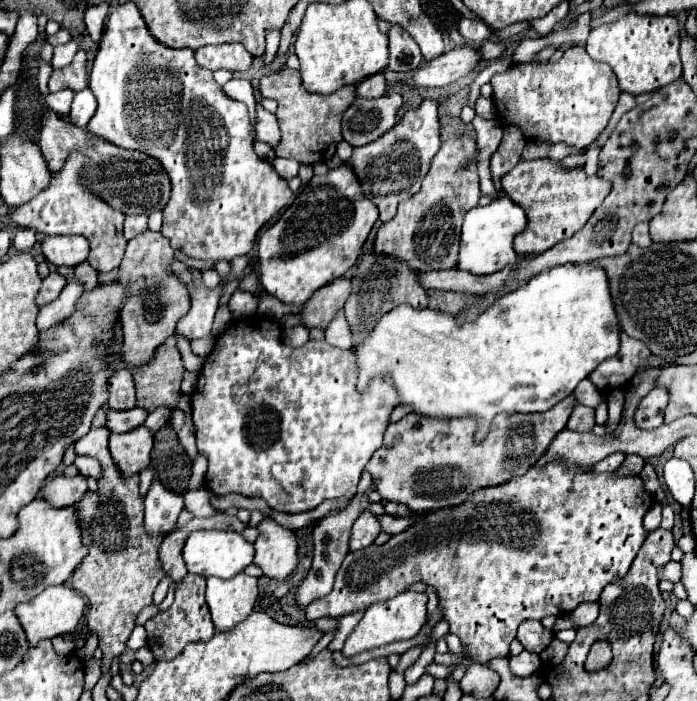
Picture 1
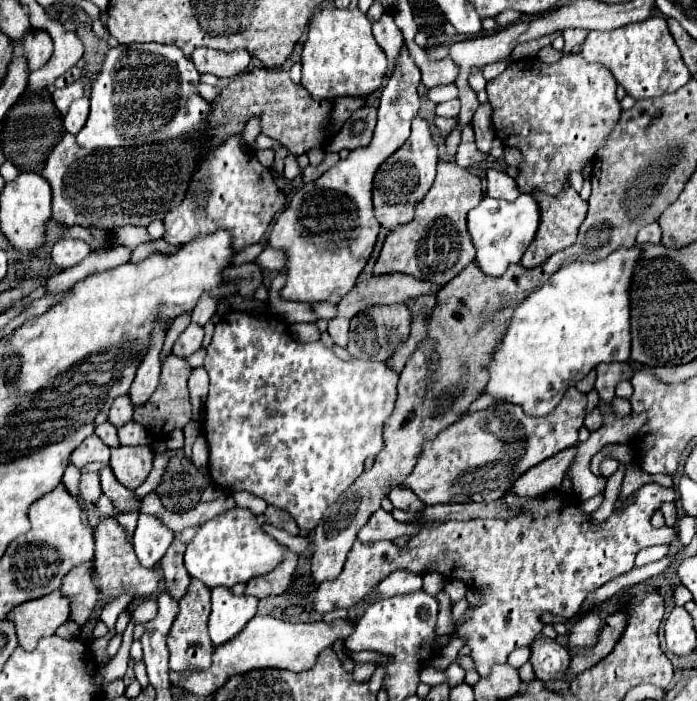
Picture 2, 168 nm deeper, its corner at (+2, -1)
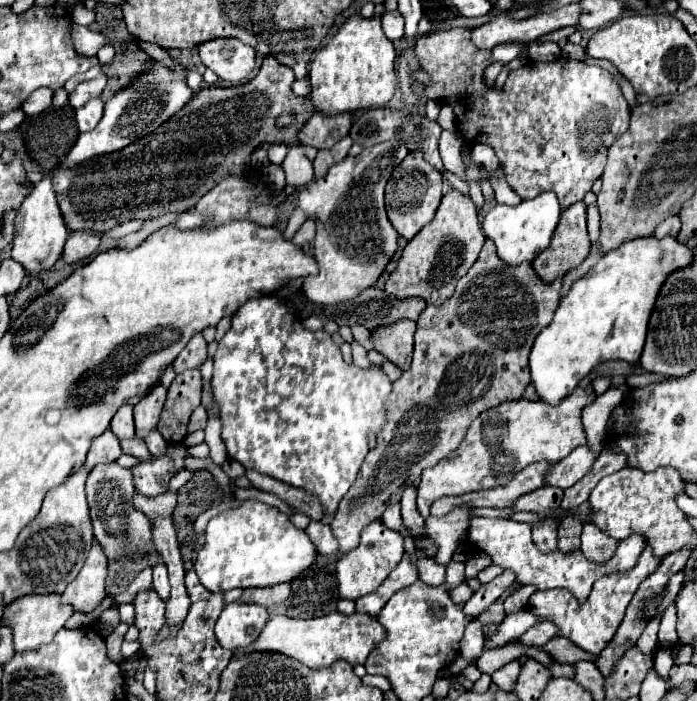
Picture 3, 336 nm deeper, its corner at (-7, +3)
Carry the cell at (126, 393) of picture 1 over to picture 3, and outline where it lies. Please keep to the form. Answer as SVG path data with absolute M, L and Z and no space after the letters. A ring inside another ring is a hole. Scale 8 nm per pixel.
M122 405L122 409L118 409L118 413L114 415L112 423L110 423L112 433L118 439L130 439L134 437L134 417L132 417L132 405Z

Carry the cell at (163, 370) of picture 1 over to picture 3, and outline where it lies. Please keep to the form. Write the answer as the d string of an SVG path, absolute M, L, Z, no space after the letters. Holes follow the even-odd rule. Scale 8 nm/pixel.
M198 369L176 375L158 421L158 431L168 443L180 443L186 437L186 425L192 411L200 405L202 377Z

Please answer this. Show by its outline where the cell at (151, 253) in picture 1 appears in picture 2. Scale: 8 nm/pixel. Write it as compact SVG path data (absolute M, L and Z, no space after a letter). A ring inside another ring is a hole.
M157 321L155 333L153 333L153 345L151 345L149 353L145 355L143 363L139 365L137 377L135 377L131 391L129 391L133 407L141 407L155 393L155 389L159 385L159 373L161 373L159 353L161 353L161 347L163 347L163 339L165 339L165 329Z

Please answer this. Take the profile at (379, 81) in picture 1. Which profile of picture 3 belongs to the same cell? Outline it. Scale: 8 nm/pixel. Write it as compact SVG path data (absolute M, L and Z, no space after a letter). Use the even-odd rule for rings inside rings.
M318 111L302 127L300 141L316 149L330 149L348 135L350 127L352 127L352 113L324 115Z

